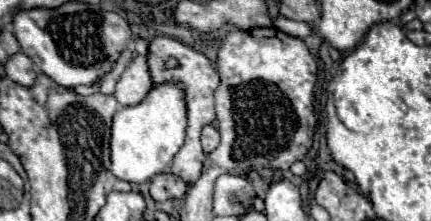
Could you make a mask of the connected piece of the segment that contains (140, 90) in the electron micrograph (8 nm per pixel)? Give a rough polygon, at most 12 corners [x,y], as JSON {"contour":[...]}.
{"contour":[[137,55],[119,77],[113,95],[137,105],[153,81],[147,57]]}

